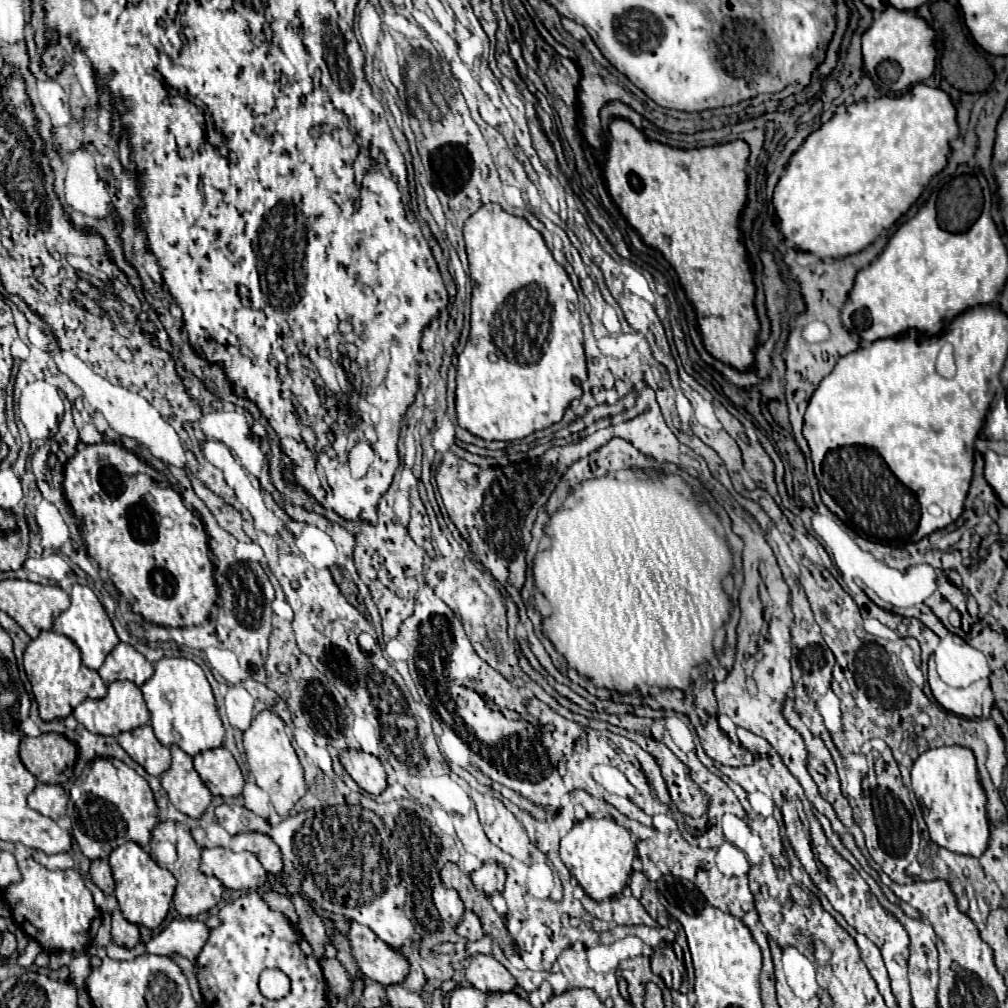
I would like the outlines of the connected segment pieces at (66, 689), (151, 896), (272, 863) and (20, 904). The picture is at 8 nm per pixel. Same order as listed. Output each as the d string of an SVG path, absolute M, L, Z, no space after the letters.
M42 631L32 639L24 651L24 669L30 679L34 699L38 701L38 711L44 721L68 717L78 703L84 699L102 699L106 695L106 683L94 669L82 663L80 649L72 639L56 631Z
M132 841L116 847L110 853L108 863L112 867L112 875L116 881L116 899L120 903L124 917L130 923L138 923L148 929L158 927L166 919L166 913L170 909L170 901L176 889L174 875L168 869L158 867L158 863L150 857L150 853Z
M258 831L236 833L236 835L232 835L230 849L250 849L250 853L254 853L258 857L258 861L270 875L282 873L280 849L266 833L258 833Z
M32 857L18 865L22 871L22 881L10 885L4 891L16 925L28 937L36 939L46 953L72 949L86 951L102 925L102 913L96 909L92 893L86 887L82 875L76 869L50 871Z

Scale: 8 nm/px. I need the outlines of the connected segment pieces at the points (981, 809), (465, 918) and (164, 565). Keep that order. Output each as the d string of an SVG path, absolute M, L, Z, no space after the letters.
M948 745L924 751L912 767L912 791L920 803L932 841L960 855L980 857L990 839L986 793L978 777L976 757L968 747Z
M464 911L462 913L462 919L458 921L456 925L456 933L468 941L478 941L484 937L484 931L482 931L482 925L480 925L480 919L476 913L472 911Z
M118 443L80 445L66 465L66 485L78 485L78 489L70 489L72 495L68 503L82 521L88 555L108 571L112 583L132 605L134 613L164 627L202 625L210 617L218 589L210 561L208 535L200 517L184 505L180 493L162 479L162 473Z

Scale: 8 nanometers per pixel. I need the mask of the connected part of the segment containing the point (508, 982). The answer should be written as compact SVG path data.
M474 955L466 969L466 979L480 991L512 991L516 979L492 955Z

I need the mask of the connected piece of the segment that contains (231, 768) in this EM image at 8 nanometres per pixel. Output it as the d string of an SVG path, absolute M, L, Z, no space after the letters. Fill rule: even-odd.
M226 747L206 749L194 755L194 769L200 773L206 787L212 795L236 797L242 793L244 777L234 759L234 755Z

